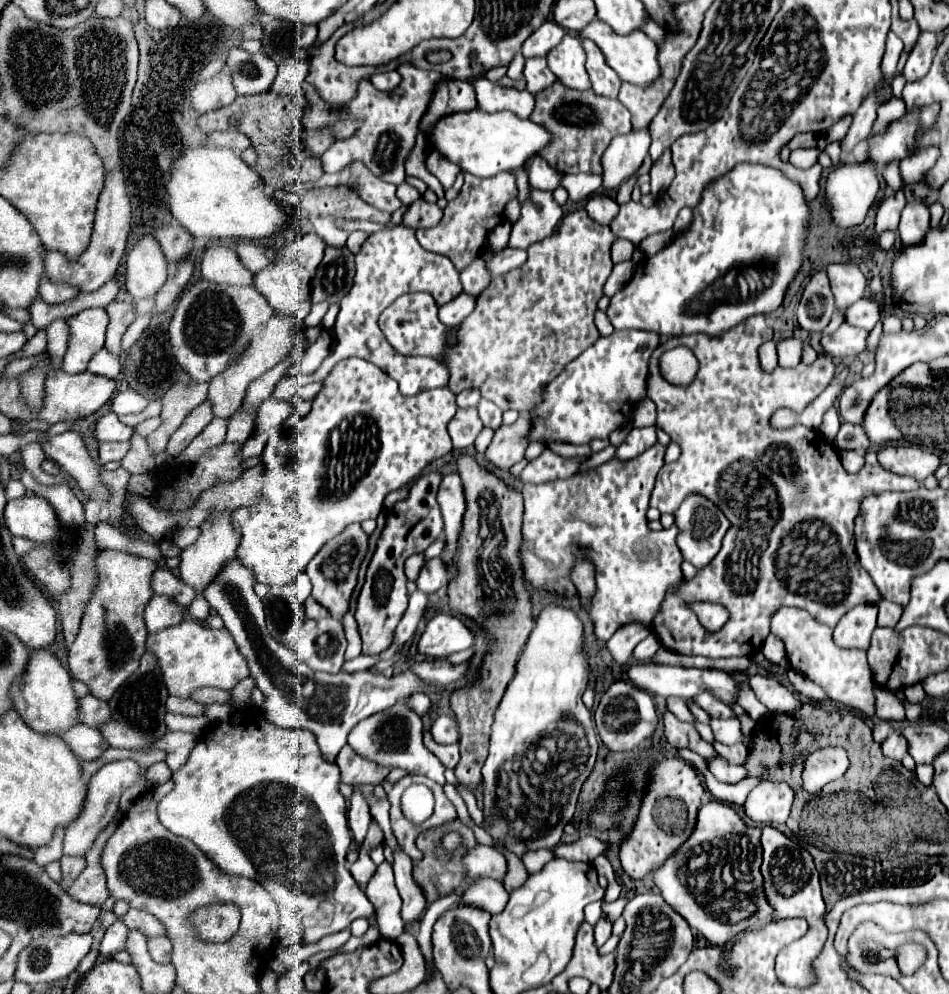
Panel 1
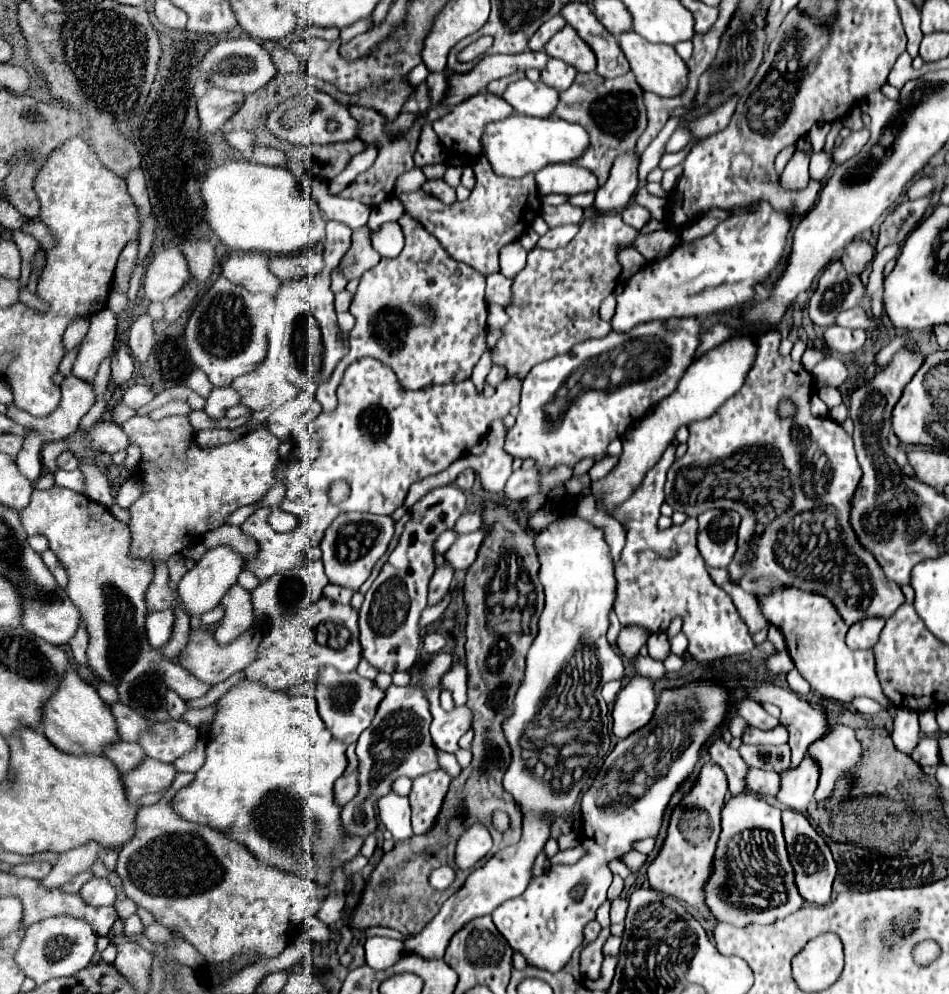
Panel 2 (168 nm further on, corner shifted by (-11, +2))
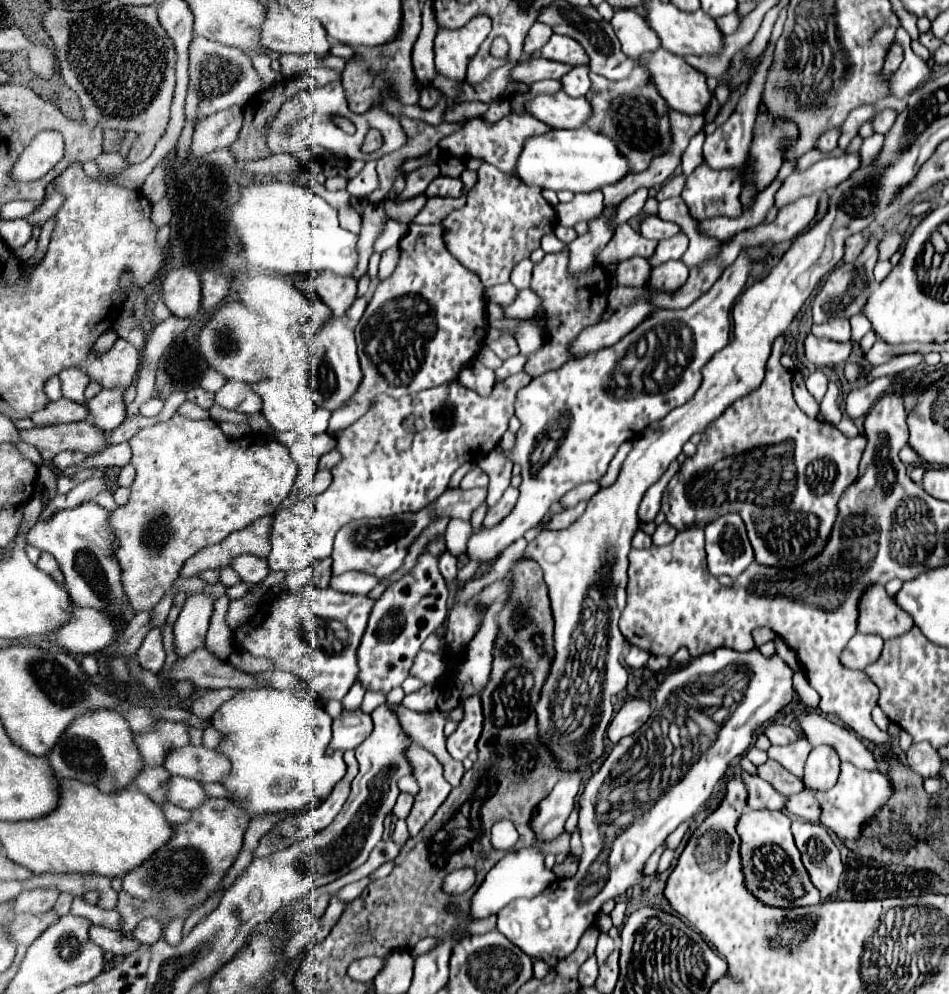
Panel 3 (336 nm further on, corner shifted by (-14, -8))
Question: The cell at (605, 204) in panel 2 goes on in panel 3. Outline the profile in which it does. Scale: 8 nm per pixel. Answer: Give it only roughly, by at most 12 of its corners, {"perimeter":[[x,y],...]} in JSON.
{"perimeter":[[600,214],[570,248],[570,272],[596,262],[612,238],[610,218]]}

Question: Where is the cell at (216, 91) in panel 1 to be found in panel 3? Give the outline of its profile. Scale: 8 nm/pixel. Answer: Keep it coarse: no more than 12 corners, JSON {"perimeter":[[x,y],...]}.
{"perimeter":[[232,106],[198,120],[192,154],[228,148],[242,128]]}

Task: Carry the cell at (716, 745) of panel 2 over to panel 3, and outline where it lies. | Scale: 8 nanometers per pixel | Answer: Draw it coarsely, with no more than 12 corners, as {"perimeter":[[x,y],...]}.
{"perimeter":[[740,774],[748,790],[748,808],[784,810],[784,796],[768,782]]}

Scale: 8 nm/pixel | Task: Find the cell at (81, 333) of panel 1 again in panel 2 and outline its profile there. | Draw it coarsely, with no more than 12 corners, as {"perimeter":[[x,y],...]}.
{"perimeter":[[105,308],[73,364],[73,374],[93,382],[115,340],[115,314]]}

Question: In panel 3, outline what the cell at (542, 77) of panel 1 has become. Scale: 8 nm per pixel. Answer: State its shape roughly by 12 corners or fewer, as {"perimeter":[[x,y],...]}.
{"perimeter":[[588,66],[560,78],[562,92],[574,98],[590,90]]}

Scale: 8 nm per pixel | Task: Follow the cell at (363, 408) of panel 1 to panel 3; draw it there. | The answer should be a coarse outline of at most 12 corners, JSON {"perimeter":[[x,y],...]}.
{"perimeter":[[520,388],[374,396],[332,484],[274,516],[270,572],[350,520],[418,512],[490,454]]}

